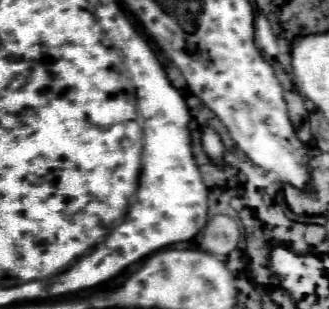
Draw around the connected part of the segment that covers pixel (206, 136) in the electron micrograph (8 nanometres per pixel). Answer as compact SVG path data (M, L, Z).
M203 126L203 130L201 130L201 146L203 146L205 154L209 156L209 160L211 160L213 164L223 166L223 154L225 154L225 148L223 148L221 136L217 134L215 128Z

